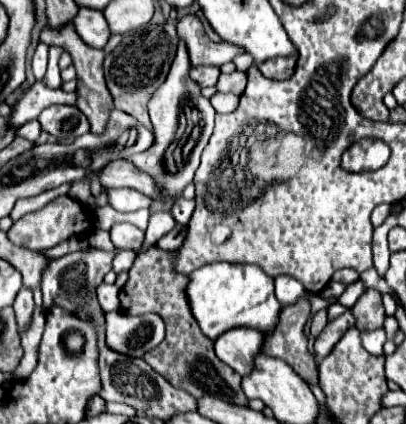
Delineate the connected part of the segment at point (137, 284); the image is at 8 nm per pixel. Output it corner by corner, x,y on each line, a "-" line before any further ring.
156,244
150,246
146,252
138,254
128,274
128,282
120,292
122,312
126,314
156,312
166,324
164,342
160,342
154,350
144,354
144,360
158,374
162,374
172,386
186,390
194,398
212,396
232,404
246,404
248,400
240,388
240,374
236,374
230,366
224,366
224,362
216,358
216,352
212,350
214,342
208,340
198,328
198,322
190,310
186,294
188,274
180,274
174,270
176,258
178,258
176,250
162,250

